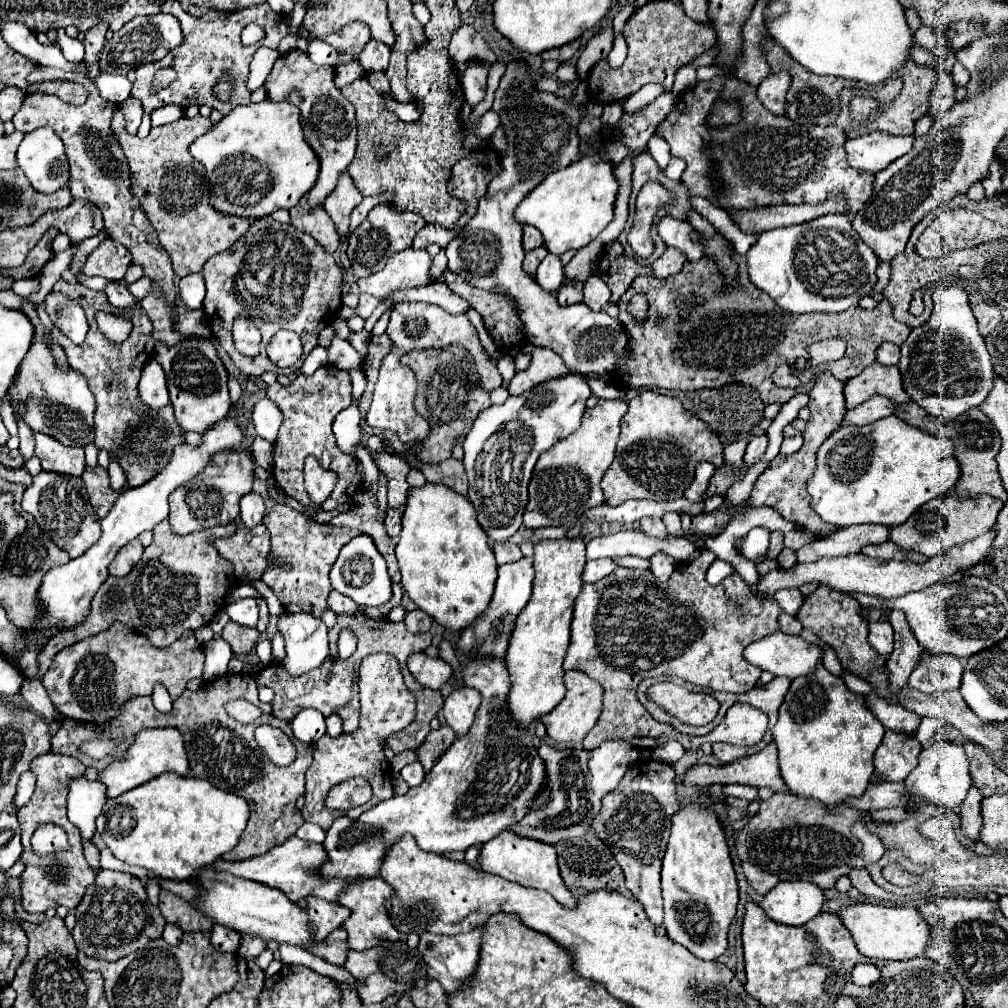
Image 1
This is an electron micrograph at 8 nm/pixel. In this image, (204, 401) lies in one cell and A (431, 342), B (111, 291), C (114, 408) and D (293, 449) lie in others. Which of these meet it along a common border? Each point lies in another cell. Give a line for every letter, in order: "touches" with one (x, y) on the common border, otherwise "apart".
A: apart
B: apart
C: touches (175, 418)
D: apart

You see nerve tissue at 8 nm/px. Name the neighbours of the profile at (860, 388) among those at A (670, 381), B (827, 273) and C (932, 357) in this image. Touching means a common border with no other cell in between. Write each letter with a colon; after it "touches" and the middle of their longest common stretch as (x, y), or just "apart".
A: touches (860, 372)
B: apart
C: touches (902, 383)

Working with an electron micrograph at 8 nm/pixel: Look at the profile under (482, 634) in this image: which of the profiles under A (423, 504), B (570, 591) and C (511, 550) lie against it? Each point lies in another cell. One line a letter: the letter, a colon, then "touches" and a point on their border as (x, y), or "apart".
A: touches (489, 601)
B: touches (521, 610)
C: touches (511, 561)

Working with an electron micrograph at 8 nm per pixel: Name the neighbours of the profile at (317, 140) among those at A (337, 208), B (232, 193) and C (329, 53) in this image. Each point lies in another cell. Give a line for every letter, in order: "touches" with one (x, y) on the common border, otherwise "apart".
A: touches (334, 188)
B: touches (307, 144)
C: touches (318, 64)

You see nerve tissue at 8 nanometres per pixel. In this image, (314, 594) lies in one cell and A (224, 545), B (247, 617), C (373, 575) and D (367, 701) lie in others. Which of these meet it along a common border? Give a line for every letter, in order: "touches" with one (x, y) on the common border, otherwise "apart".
A: touches (270, 551)
B: apart
C: touches (335, 560)
D: apart

